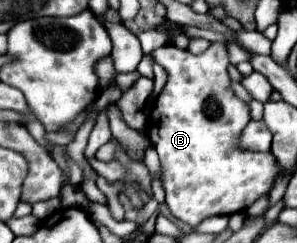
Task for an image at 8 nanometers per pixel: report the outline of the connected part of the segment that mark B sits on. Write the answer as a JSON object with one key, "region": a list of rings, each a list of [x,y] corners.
{"region":[[[211,43],[201,55],[193,55],[187,49],[167,44],[152,52],[155,62],[169,73],[169,81],[153,103],[149,117],[149,139],[159,153],[159,179],[165,189],[165,203],[173,217],[197,227],[203,219],[213,215],[231,215],[253,205],[261,195],[271,191],[279,165],[271,152],[253,152],[239,147],[239,137],[245,125],[251,121],[249,107],[231,91],[231,79],[227,73],[229,55],[225,45]]]}

